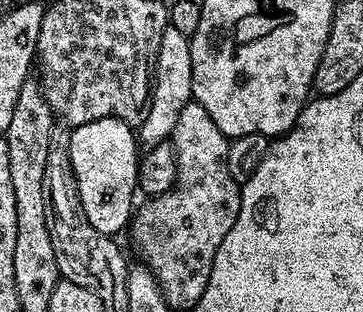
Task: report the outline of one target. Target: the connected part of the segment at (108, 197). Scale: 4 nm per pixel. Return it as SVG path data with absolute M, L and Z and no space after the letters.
M114 116L99 118L95 122L76 125L70 131L71 146L71 170L75 170L75 182L79 186L79 202L83 202L83 214L95 230L104 236L116 237L117 232L121 232L130 227L135 211L133 195L138 195L139 185L137 183L137 171L139 169L139 140L134 129L126 120L120 120Z

